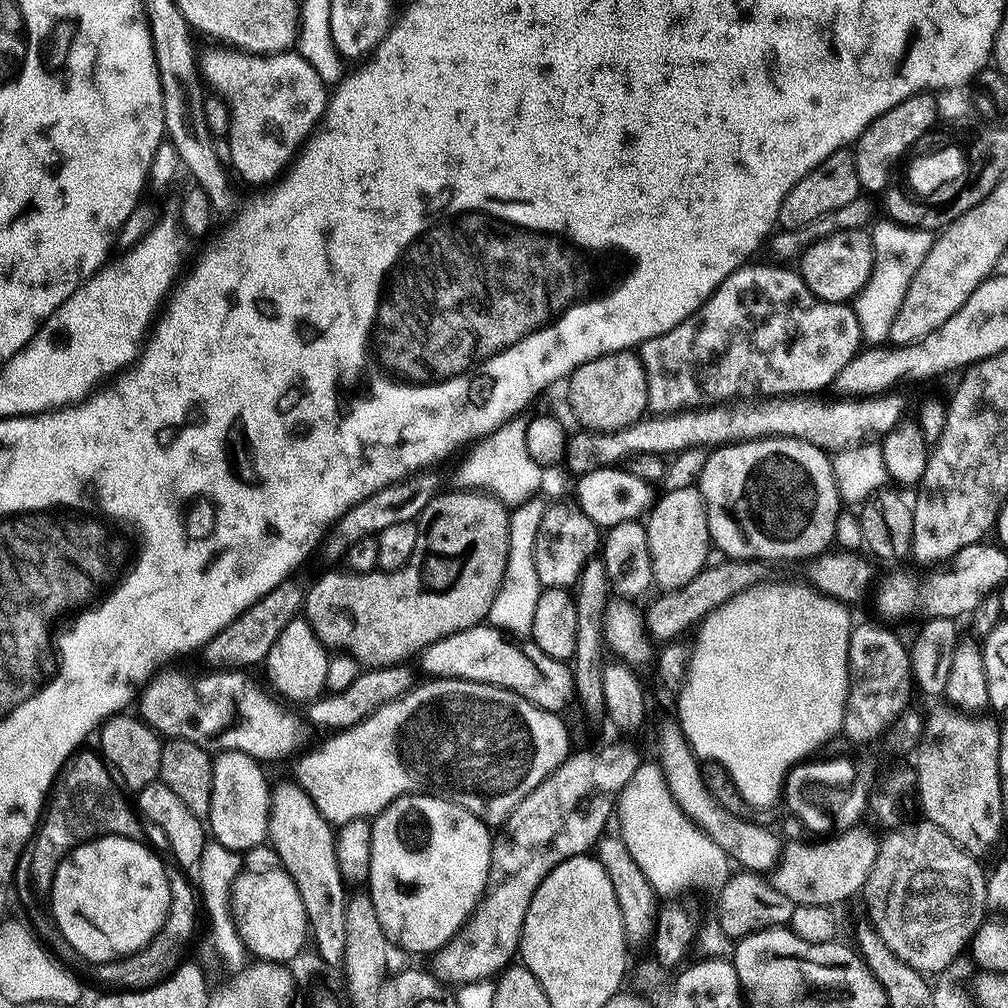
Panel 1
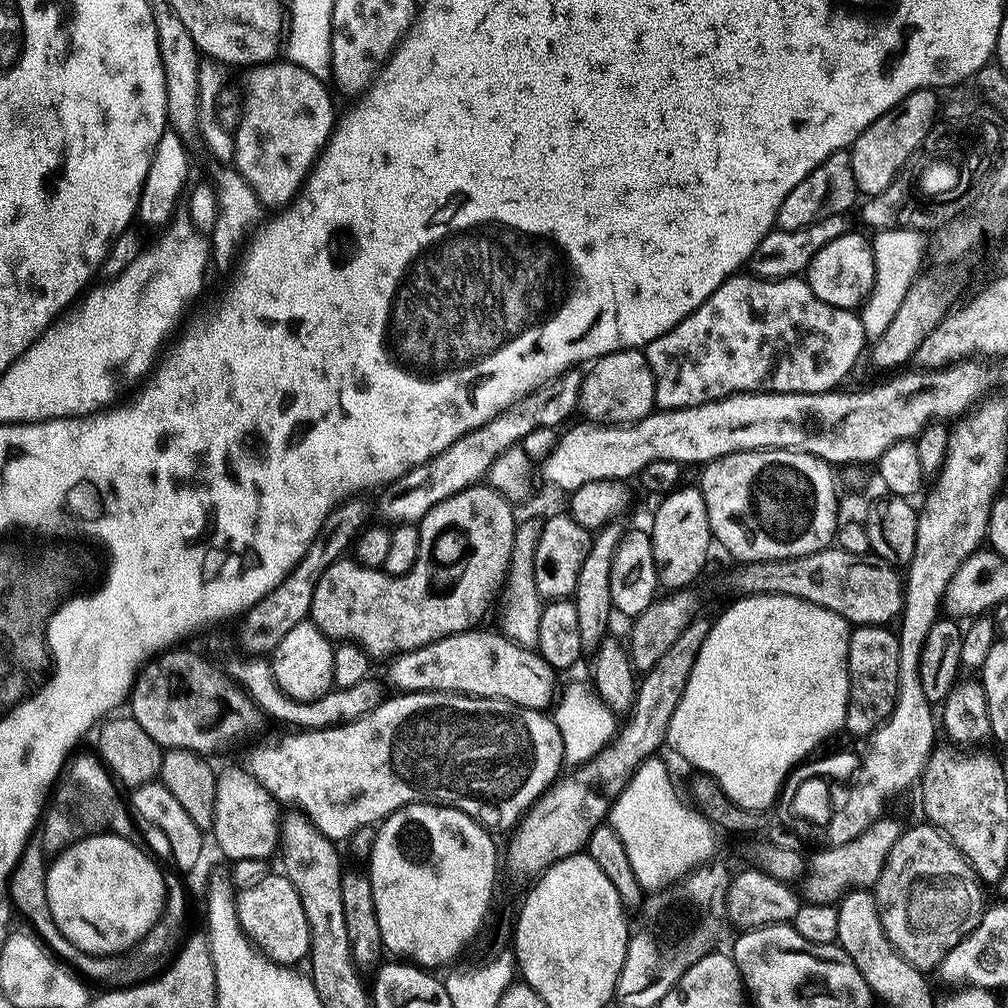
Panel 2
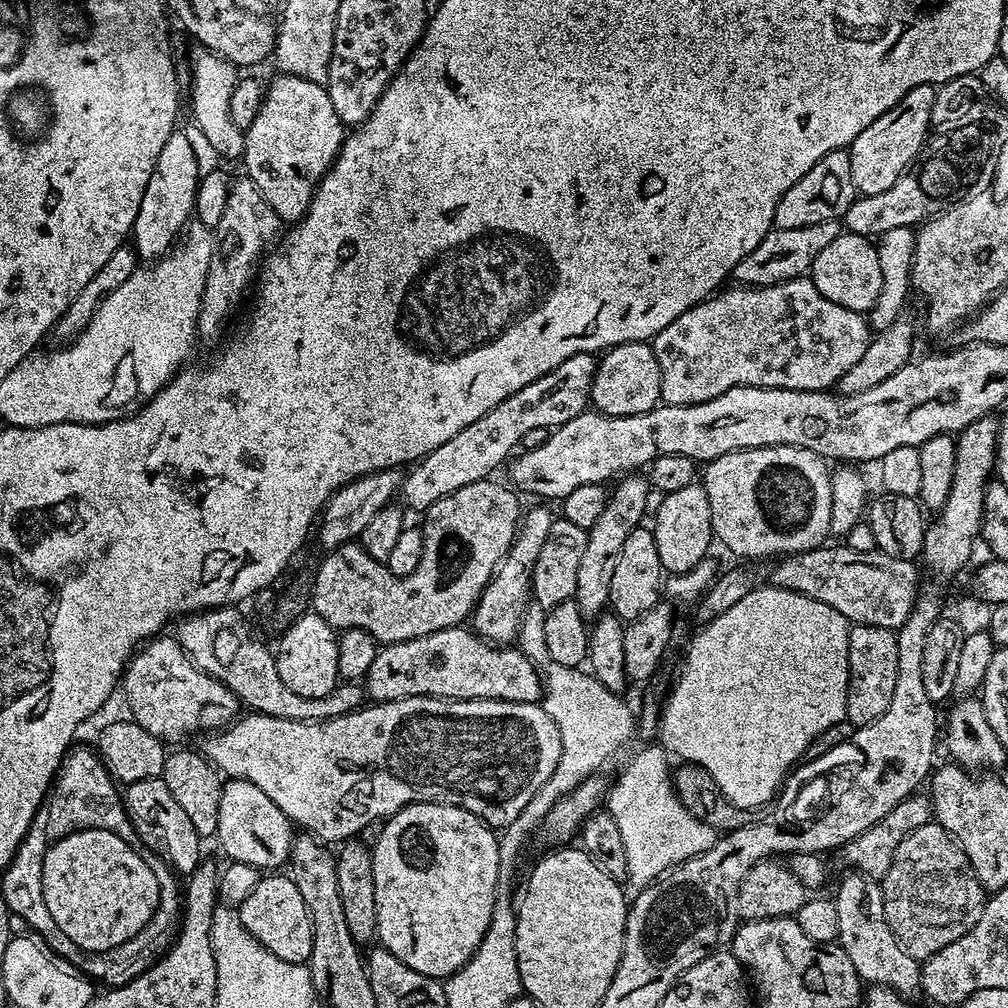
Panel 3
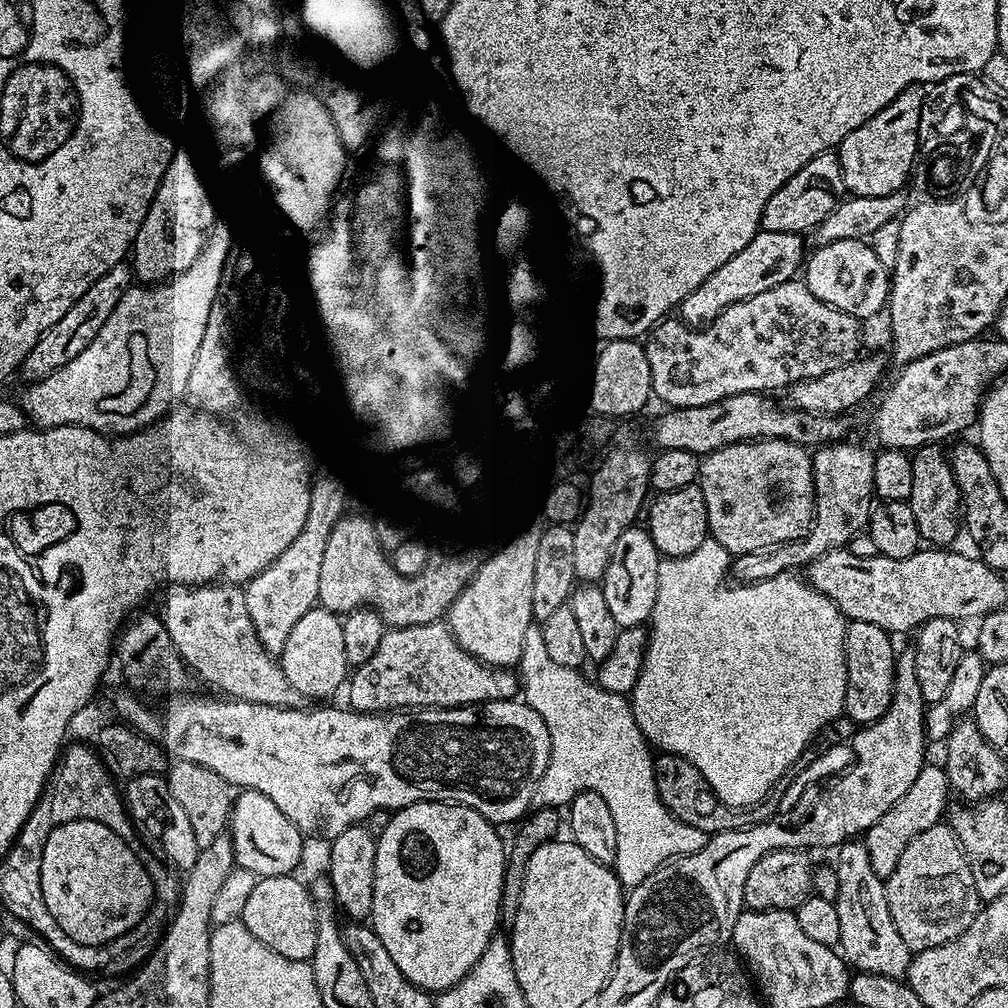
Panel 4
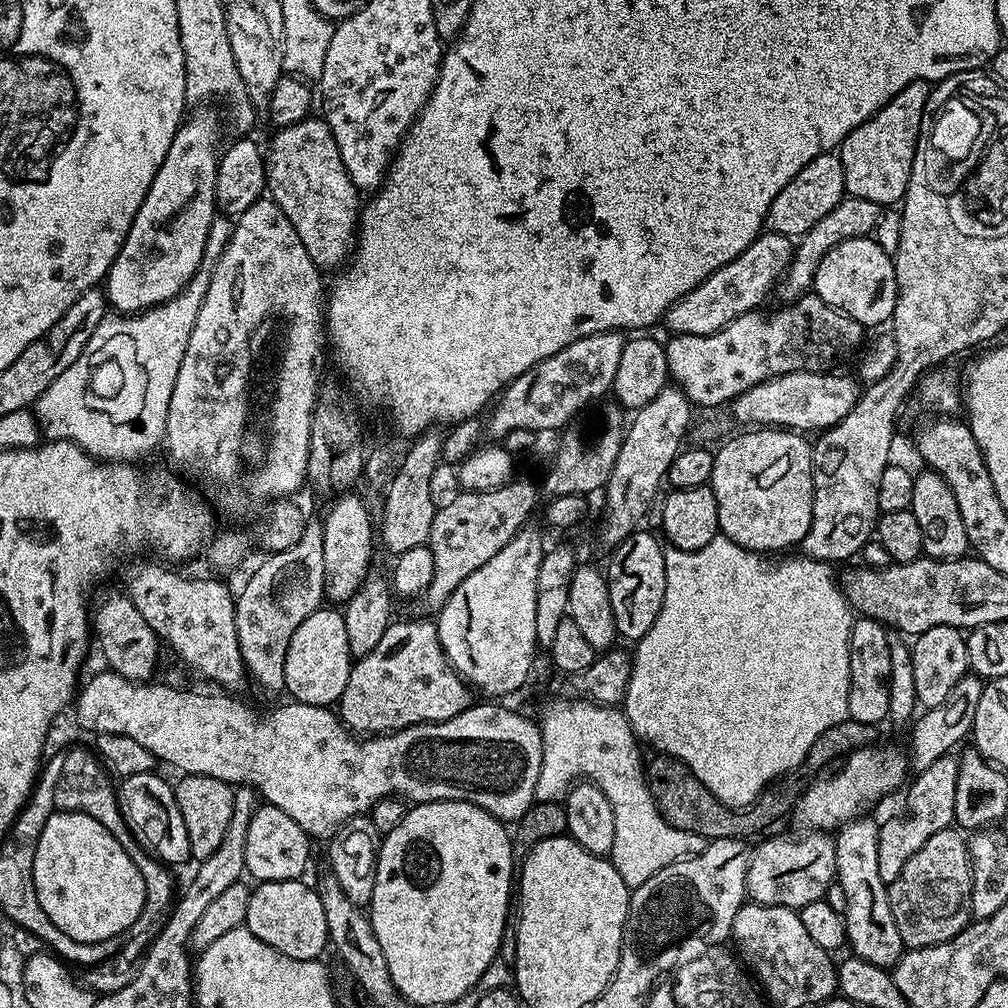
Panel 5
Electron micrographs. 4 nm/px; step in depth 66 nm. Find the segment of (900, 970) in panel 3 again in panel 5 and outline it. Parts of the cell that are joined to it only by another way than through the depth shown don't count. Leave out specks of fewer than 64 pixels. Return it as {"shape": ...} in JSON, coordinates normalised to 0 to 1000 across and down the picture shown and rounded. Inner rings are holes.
{"shape":[[[858,808],[851,813],[837,817],[827,829],[829,835],[829,871],[839,887],[837,918],[841,928],[840,939],[844,947],[855,950],[859,954],[867,954],[867,958],[884,961],[891,955],[899,943],[895,935],[895,927],[891,927],[891,915],[887,915],[887,907],[883,903],[881,878],[875,875],[875,867],[871,867],[871,827],[873,817]]]}

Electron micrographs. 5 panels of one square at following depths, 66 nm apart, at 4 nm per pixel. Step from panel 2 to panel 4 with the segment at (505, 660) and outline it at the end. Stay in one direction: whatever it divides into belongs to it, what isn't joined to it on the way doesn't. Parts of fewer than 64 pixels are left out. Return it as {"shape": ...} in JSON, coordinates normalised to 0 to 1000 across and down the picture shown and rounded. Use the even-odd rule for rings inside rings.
{"shape":[[[440,617],[382,626],[371,653],[348,668],[344,697],[352,705],[384,708],[418,702],[462,702],[483,694],[506,694],[514,687],[514,671],[470,653],[448,632]]]}

